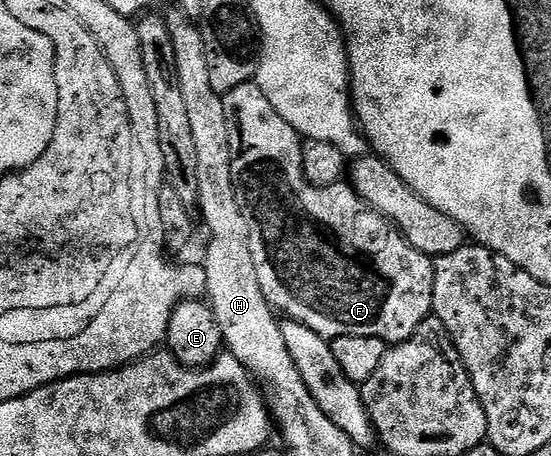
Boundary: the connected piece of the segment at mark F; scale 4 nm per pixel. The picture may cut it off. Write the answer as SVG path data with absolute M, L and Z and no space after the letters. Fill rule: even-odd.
M250 83L250 84L248 84L248 85L240 85L240 86L239 86L239 87L235 87L235 88L234 88L234 89L232 89L232 91L230 91L230 92L229 92L229 93L227 93L227 94L224 94L224 99L225 99L225 110L226 110L226 111L227 111L227 127L228 127L228 128L229 128L229 138L230 138L230 139L231 139L231 155L232 155L232 156L233 156L233 158L232 158L232 159L231 159L231 179L232 179L232 180L233 180L233 182L234 182L234 183L235 183L235 195L236 195L236 196L237 196L237 198L238 198L238 199L239 199L239 207L240 207L240 208L241 208L241 210L242 210L242 211L243 211L243 219L247 219L247 235L251 235L251 259L255 259L255 275L259 275L259 287L263 287L263 295L264 295L264 296L265 296L265 297L266 297L266 298L267 298L267 299L268 299L268 301L269 301L269 303L270 303L270 305L272 305L272 306L273 306L273 308L274 308L274 310L276 310L276 312L277 312L277 313L278 313L278 314L281 314L281 315L284 315L284 316L285 316L285 317L286 317L286 318L288 318L288 320L290 320L290 321L298 321L298 322L299 322L299 323L303 323L303 324L304 324L304 325L306 325L306 326L307 326L307 327L311 327L311 331L315 331L315 332L316 332L316 333L317 333L317 334L319 334L319 335L320 335L320 337L323 337L323 338L326 338L326 339L332 339L332 338L334 338L334 337L338 337L338 336L339 336L339 335L375 335L375 336L376 336L376 337L378 337L378 338L379 338L379 339L383 339L383 340L384 340L384 341L386 341L386 342L387 342L387 343L388 343L388 344L389 344L389 345L397 345L397 344L398 344L398 343L399 343L399 342L401 342L401 341L406 341L406 340L407 340L407 339L411 339L411 335L415 335L415 331L416 331L416 330L417 330L417 329L418 329L418 327L419 327L419 326L420 326L420 325L421 325L421 324L422 324L422 323L423 323L423 319L427 319L427 318L428 318L428 317L430 317L430 315L431 315L431 314L432 314L432 311L433 311L433 288L434 288L434 287L435 287L435 271L434 271L434 270L433 270L433 263L434 263L434 258L431 258L431 257L429 257L429 256L428 256L428 255L427 255L427 254L426 254L426 253L424 253L424 252L423 252L423 251L419 251L419 250L418 250L418 249L416 249L416 248L415 248L415 247L411 247L411 243L410 243L410 242L409 242L409 240L407 240L407 238L405 238L405 235L404 235L404 233L402 233L402 232L401 232L401 230L400 230L400 229L398 229L398 228L396 228L396 227L394 227L394 226L393 226L393 225L392 225L392 224L390 224L390 222L388 222L388 221L386 221L386 220L385 220L385 218L384 218L384 217L381 217L381 216L379 216L379 214L378 214L378 213L377 213L377 212L376 212L376 211L375 211L375 210L374 210L374 209L370 209L370 208L369 208L369 206L368 206L368 205L366 205L366 204L365 204L365 202L364 202L364 201L362 201L362 199L361 199L361 196L360 196L360 195L358 195L358 194L357 194L357 193L356 193L356 191L354 191L354 189L353 189L353 186L352 186L352 185L350 185L350 184L348 184L348 183L338 183L338 184L335 184L335 185L332 185L332 186L331 186L331 187L319 187L319 188L318 188L318 189L316 189L316 187L315 187L315 186L313 186L313 184L312 184L312 183L311 183L311 182L310 182L310 181L309 181L309 180L308 180L308 179L307 179L307 175L306 175L306 174L305 174L305 172L304 172L304 171L303 171L303 151L302 151L302 150L301 150L301 147L302 147L302 144L303 144L303 138L302 138L302 136L301 136L301 134L300 134L300 133L297 133L297 132L296 132L296 131L295 131L295 127L291 127L291 123L287 123L287 119L283 119L283 115L279 115L279 111L275 111L275 107L271 107L271 102L269 102L269 101L268 101L268 100L267 100L267 95L263 95L263 91L262 91L262 90L261 90L261 89L260 89L260 88L259 88L259 86L257 86L257 84L255 84L255 83Z

